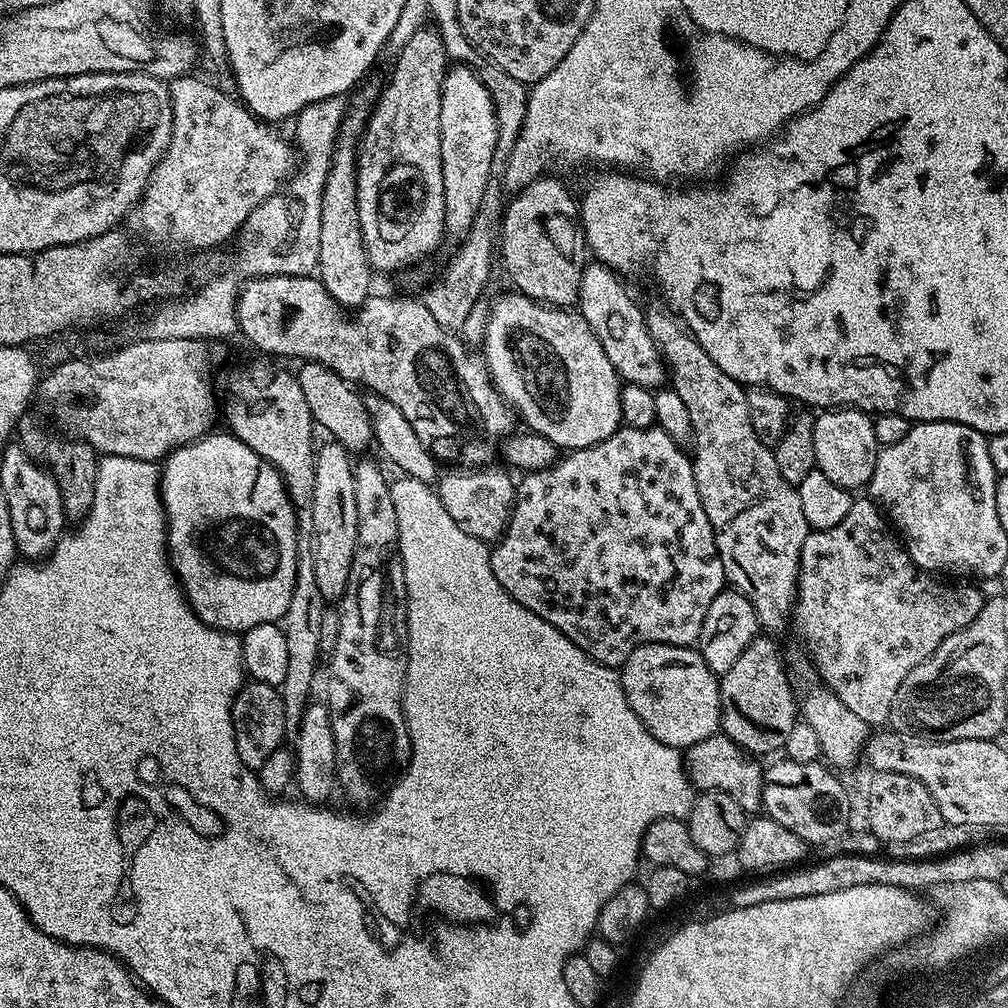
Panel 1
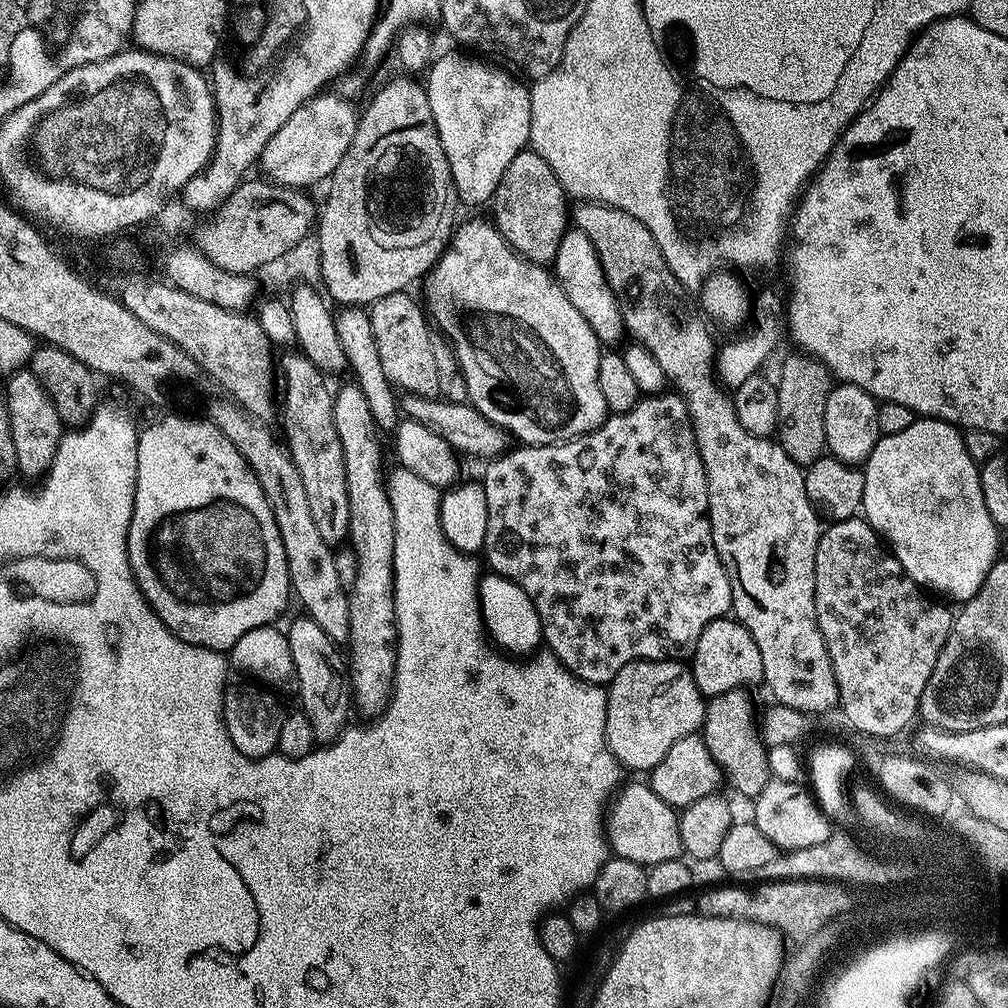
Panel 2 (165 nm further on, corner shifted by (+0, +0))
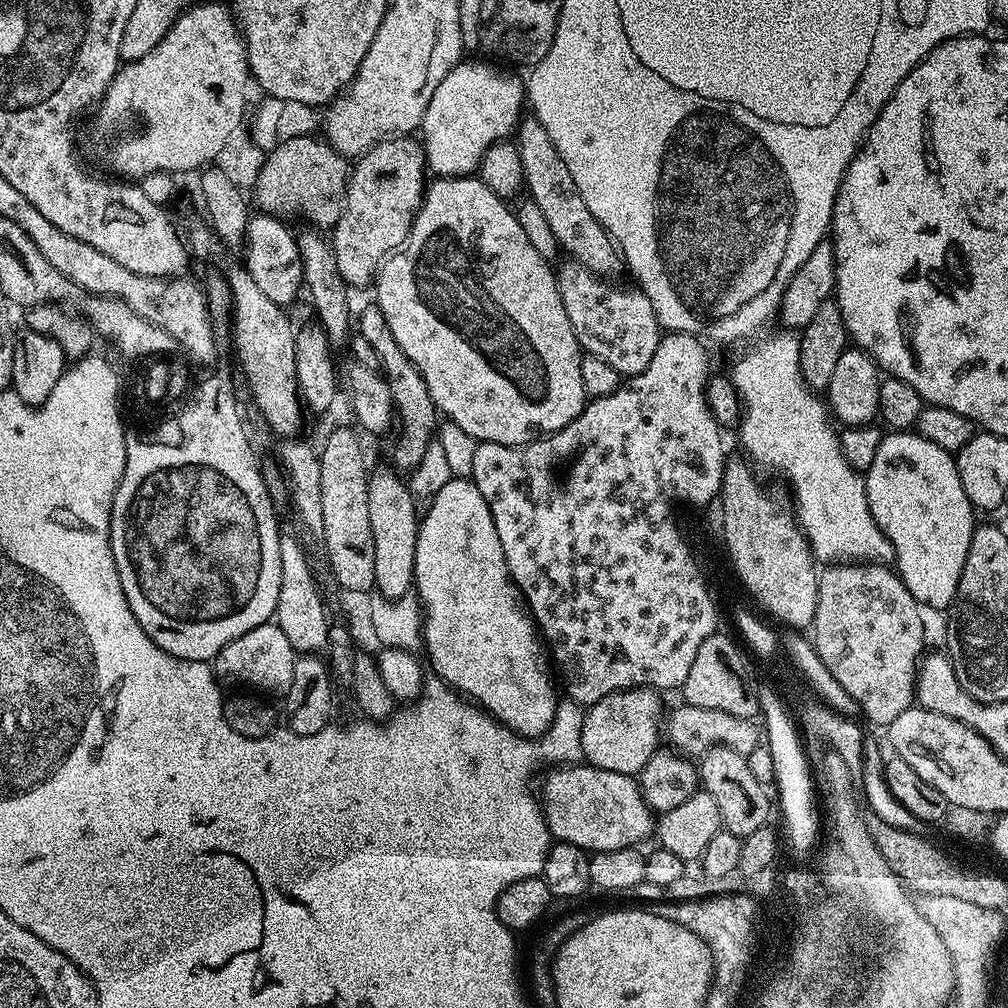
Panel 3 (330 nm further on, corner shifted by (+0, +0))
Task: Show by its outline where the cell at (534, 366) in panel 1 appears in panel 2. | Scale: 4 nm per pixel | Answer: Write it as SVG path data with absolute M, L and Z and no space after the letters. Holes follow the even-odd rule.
M468 220L464 225L461 223L459 227L453 231L449 241L446 251L440 255L440 259L436 261L434 267L431 269L430 277L432 276L432 314L430 310L430 316L436 319L436 324L441 328L442 331L448 335L447 343L455 351L456 360L460 364L460 372L466 380L466 390L468 391L468 401L473 408L476 408L484 417L487 418L491 424L496 424L498 427L504 429L508 433L509 437L515 438L516 436L521 445L531 446L534 444L560 444L563 440L572 440L575 436L581 436L587 432L592 432L599 424L603 424L605 420L608 419L610 413L608 407L606 406L606 398L602 398L602 389L598 386L598 366L600 365L600 353L602 351L602 345L600 339L594 334L594 330L590 330L590 322L586 322L586 318L582 318L582 314L578 314L578 310L572 303L570 303L570 298L566 298L566 294L562 290L562 286L556 280L555 275L545 265L536 264L533 260L526 259L525 256L520 256L516 251L513 250L510 245L508 245L502 238L502 234L497 230L495 223L489 222L488 224L484 220Z

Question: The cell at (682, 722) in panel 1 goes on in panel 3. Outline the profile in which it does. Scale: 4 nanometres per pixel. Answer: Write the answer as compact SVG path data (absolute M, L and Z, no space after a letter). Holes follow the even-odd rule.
M628 688L591 705L585 711L582 726L584 760L594 768L614 770L614 774L635 777L641 772L662 744L662 721L666 716L666 707L660 696L659 691L651 688Z

